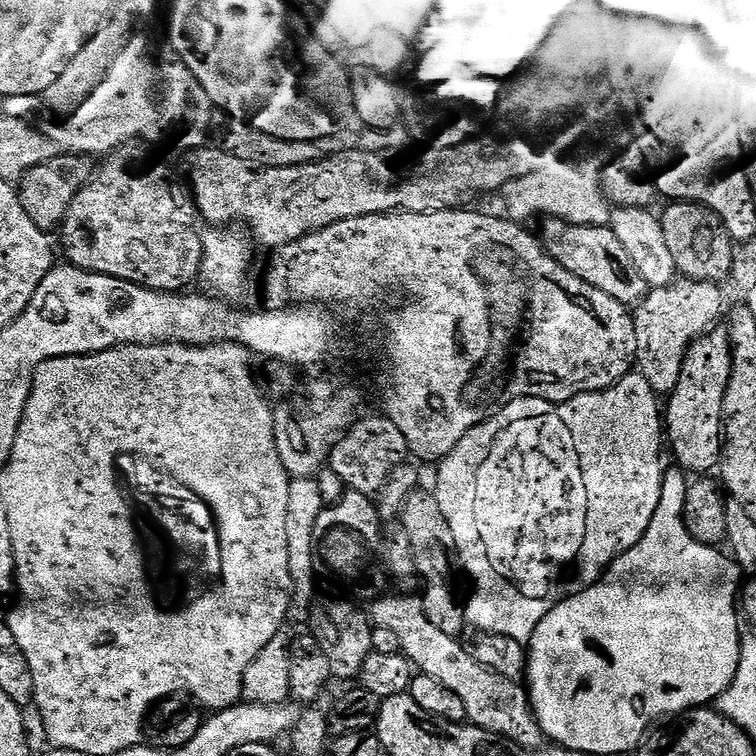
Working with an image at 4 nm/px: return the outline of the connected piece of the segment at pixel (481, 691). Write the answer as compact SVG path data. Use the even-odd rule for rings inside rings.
M404 594L398 598L400 599L384 600L385 598L377 598L371 601L370 623L372 627L391 630L398 637L401 653L407 656L423 675L434 678L437 682L442 682L442 686L446 686L446 690L456 694L461 700L462 706L466 706L468 720L476 727L500 737L501 741L517 748L538 750L542 747L541 749L543 749L546 744L546 737L538 726L536 716L532 713L532 706L528 703L528 695L525 689L517 681L503 680L498 674L494 674L478 662L474 662L471 651L465 645L463 648L457 637L442 634L442 630L438 630L438 626L434 626L434 622L430 622L430 618L426 618L424 601L419 595Z

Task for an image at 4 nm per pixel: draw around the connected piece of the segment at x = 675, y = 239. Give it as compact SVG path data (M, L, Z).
M676 202L668 206L660 216L666 247L675 262L677 273L693 283L723 285L728 281L731 266L736 257L733 241L723 229L712 226L709 215L697 205Z

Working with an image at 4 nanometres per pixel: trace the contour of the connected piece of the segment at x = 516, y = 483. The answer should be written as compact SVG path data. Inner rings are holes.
M633 370L627 376L621 378L620 383L615 384L613 388L607 388L605 392L596 392L591 396L573 400L571 404L557 404L554 410L544 410L541 416L523 416L517 410L505 410L496 417L495 420L488 421L487 424L481 424L480 427L470 430L466 434L466 438L462 438L462 442L458 442L455 450L449 454L445 460L439 461L438 468L440 473L436 476L436 489L434 495L438 506L442 506L442 514L446 514L446 522L450 522L450 531L454 534L454 542L456 543L456 552L460 556L460 564L468 571L470 579L476 583L476 593L469 598L468 604L463 605L464 615L467 623L476 627L480 632L490 632L494 636L505 636L512 638L514 642L527 645L529 638L534 634L534 630L538 626L538 622L542 622L542 618L546 618L546 614L550 614L550 610L554 610L556 604L561 604L567 596L574 596L577 592L581 592L583 588L588 587L589 584L594 584L599 581L600 577L608 571L609 568L615 565L616 561L620 559L624 553L631 550L635 544L643 538L646 530L650 526L650 522L654 518L656 511L660 509L660 491L662 490L662 482L664 481L664 474L666 471L665 465L660 465L660 440L662 444L662 404L658 401L657 393L653 392L651 386L646 382L646 378L640 375L639 371Z

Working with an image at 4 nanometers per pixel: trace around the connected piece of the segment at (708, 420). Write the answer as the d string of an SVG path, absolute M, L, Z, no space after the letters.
M713 330L688 349L680 381L666 400L666 440L672 443L675 463L685 473L708 474L722 460L723 398L731 374L731 342L727 331Z

